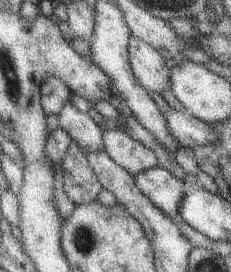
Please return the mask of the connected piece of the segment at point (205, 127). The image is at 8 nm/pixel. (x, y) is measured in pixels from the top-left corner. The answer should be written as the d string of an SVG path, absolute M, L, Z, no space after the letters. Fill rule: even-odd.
M168 108L161 113L168 134L179 143L180 147L192 147L196 144L210 144L214 142L212 126L206 122L200 122L183 110Z

